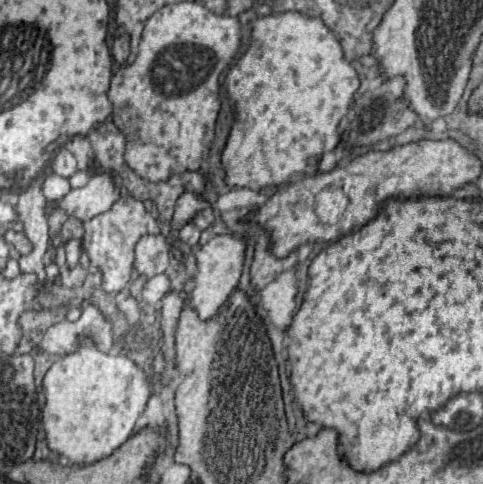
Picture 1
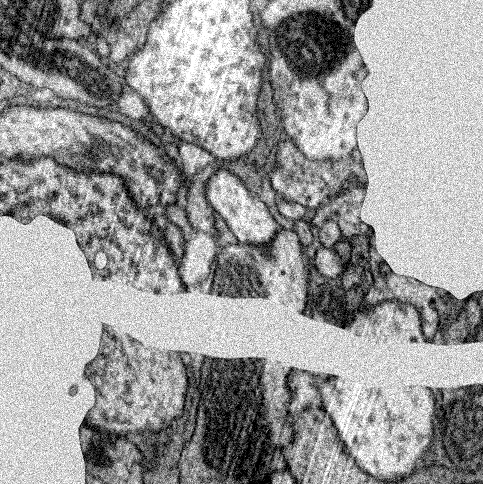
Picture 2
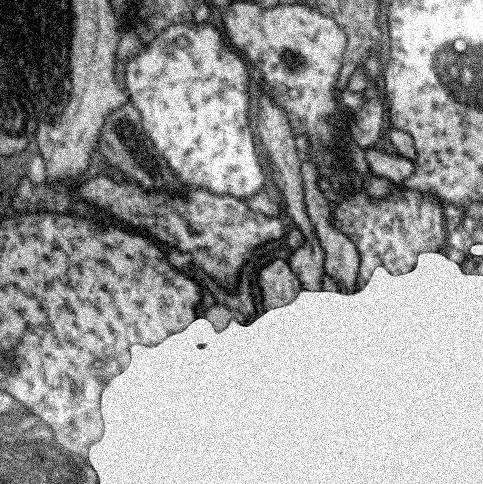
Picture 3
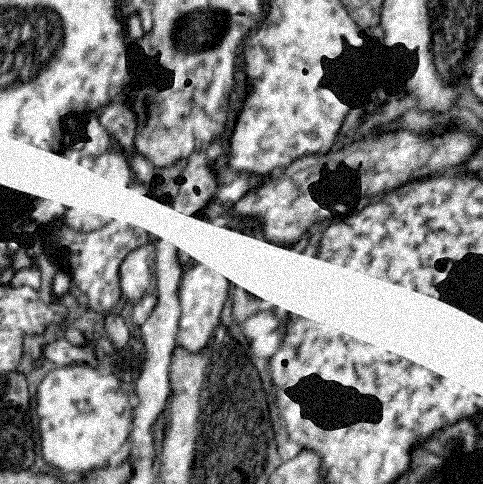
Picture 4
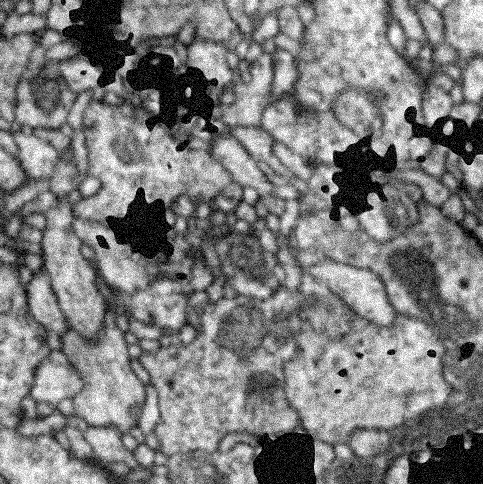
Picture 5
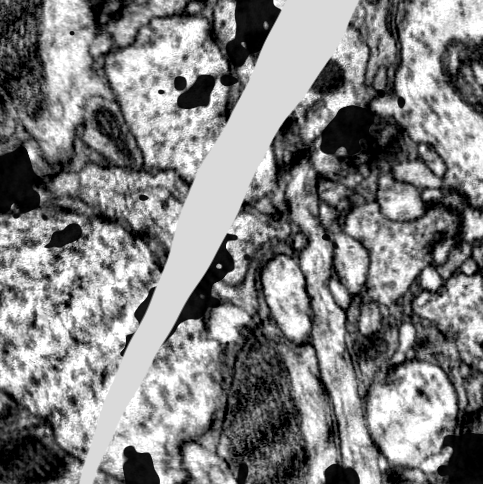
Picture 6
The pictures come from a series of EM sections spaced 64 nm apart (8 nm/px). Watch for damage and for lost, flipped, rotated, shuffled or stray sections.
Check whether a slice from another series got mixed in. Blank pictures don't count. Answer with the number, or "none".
5

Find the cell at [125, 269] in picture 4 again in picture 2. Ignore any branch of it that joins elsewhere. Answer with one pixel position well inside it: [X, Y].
[330, 234]

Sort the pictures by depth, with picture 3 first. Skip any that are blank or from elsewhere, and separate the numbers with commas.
3, 6, 4, 1, 2

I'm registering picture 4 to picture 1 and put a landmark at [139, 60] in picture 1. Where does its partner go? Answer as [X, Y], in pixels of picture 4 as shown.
[155, 25]

